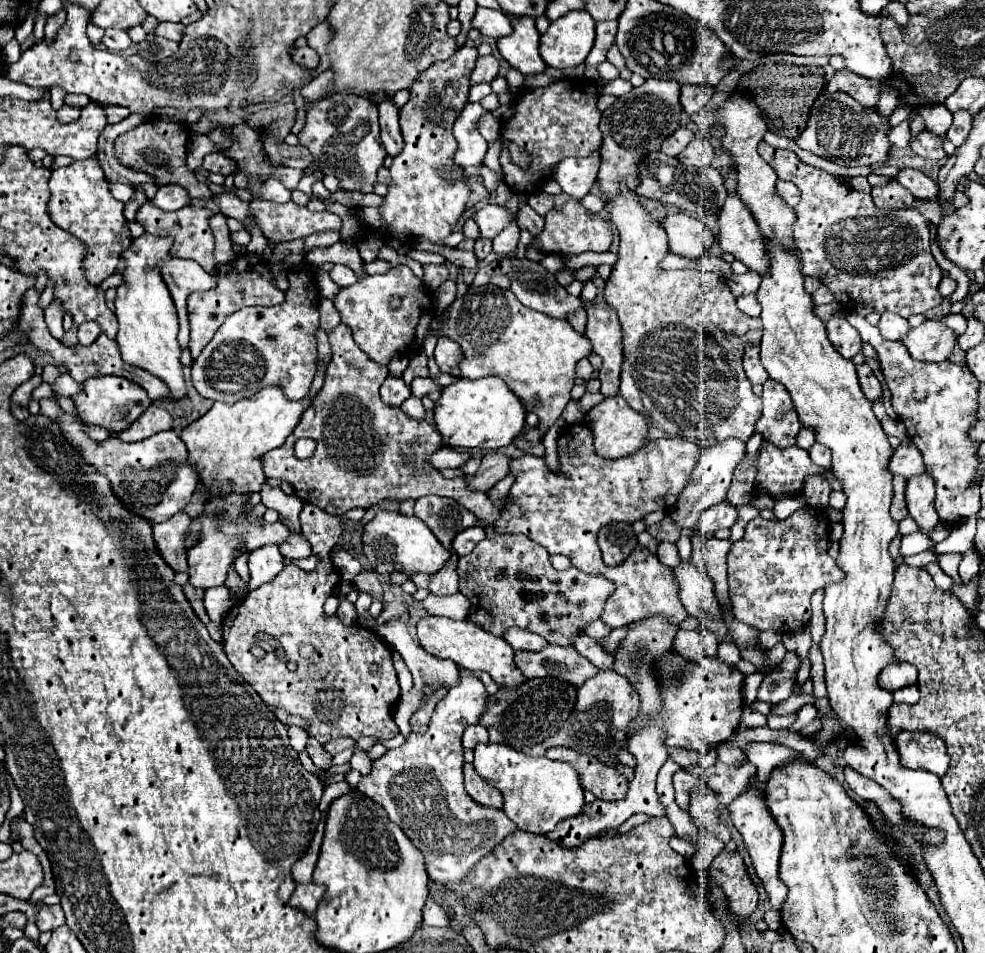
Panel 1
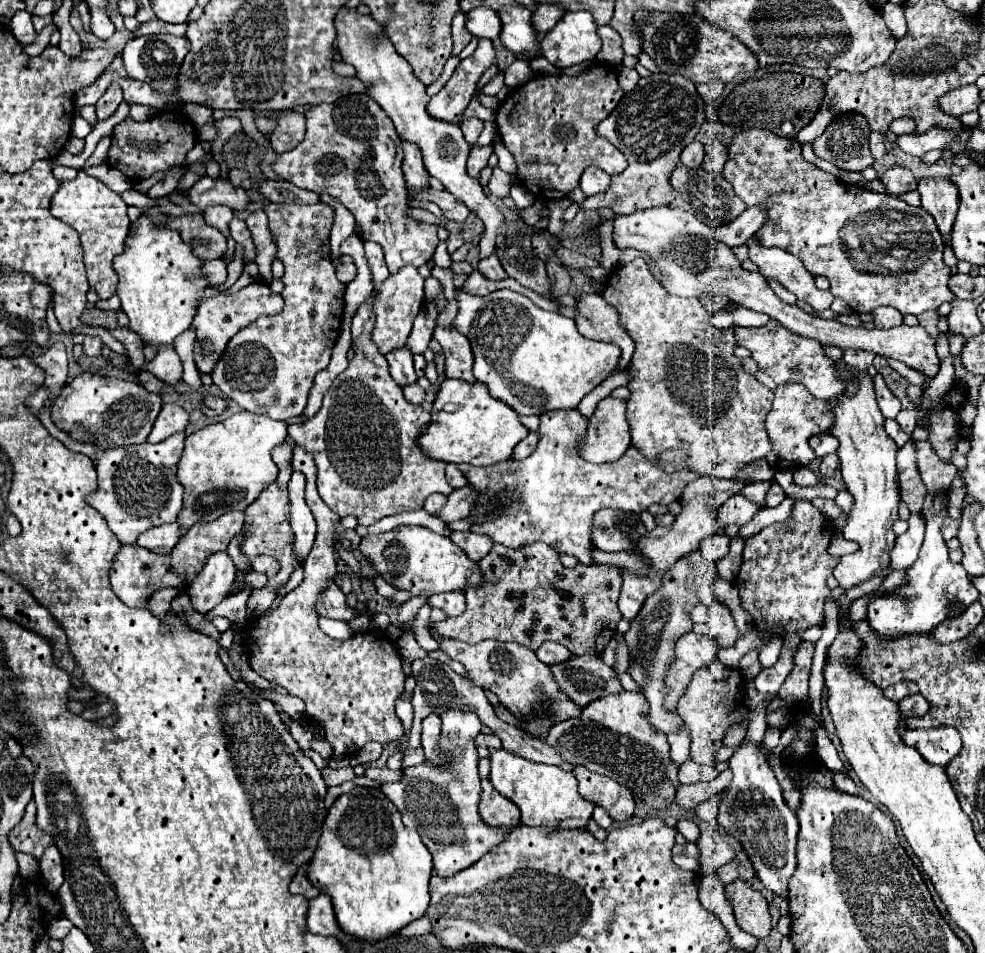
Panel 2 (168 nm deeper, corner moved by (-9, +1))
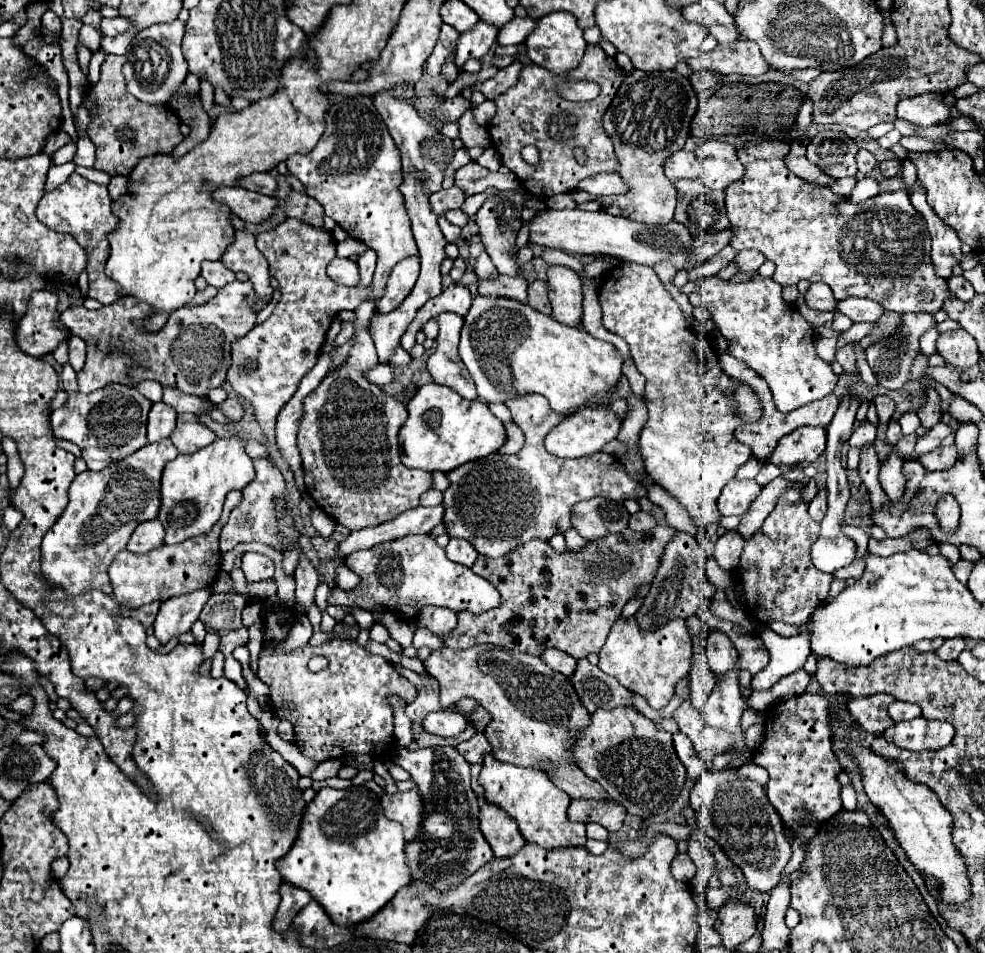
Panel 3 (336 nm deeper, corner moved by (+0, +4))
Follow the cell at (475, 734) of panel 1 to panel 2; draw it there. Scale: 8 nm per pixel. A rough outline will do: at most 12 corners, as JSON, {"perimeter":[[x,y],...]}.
{"perimeter":[[478,735],[476,749],[480,757],[488,757],[490,749],[502,749],[496,735]]}

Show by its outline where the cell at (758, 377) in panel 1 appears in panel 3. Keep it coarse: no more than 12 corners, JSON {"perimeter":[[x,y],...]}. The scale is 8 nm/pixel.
{"perimeter":[[735,256],[751,282],[699,278],[729,354],[765,378],[779,412],[833,392],[813,326]]}

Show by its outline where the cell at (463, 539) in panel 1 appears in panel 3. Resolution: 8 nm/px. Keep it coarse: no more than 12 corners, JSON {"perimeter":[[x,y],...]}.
{"perimeter":[[451,538],[445,552],[453,562],[473,566],[479,554],[469,542]]}

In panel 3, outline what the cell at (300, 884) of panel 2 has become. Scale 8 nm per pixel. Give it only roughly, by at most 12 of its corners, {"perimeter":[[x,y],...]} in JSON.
{"perimeter":[[289,882],[281,884],[275,930],[287,930],[311,894]]}

